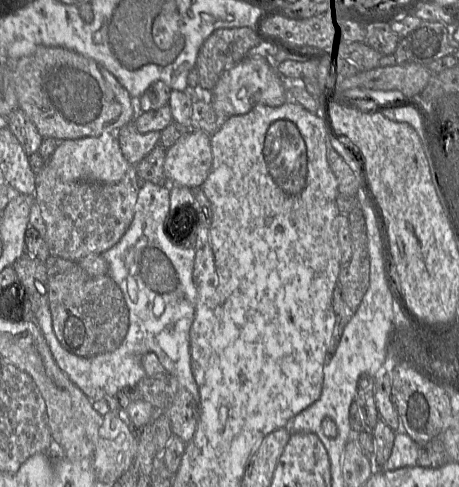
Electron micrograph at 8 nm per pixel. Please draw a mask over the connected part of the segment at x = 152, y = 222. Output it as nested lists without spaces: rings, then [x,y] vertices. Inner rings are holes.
[[[142,182],[130,227],[117,244],[101,254],[108,263],[108,275],[121,289],[129,310],[130,322],[126,330],[126,337],[115,351],[94,357],[80,357],[72,354],[63,348],[54,334],[50,308],[40,308],[34,313],[34,320],[42,332],[56,364],[68,379],[92,401],[104,396],[116,396],[122,388],[134,386],[145,378],[146,373],[142,367],[141,358],[146,353],[155,353],[166,372],[177,379],[179,386],[186,389],[197,403],[200,401],[199,388],[191,367],[190,350],[190,328],[194,320],[198,296],[193,281],[196,250],[193,246],[182,246],[182,240],[179,241],[182,236],[178,235],[179,231],[174,231],[176,219],[177,214],[175,217],[170,216],[169,185]]]

